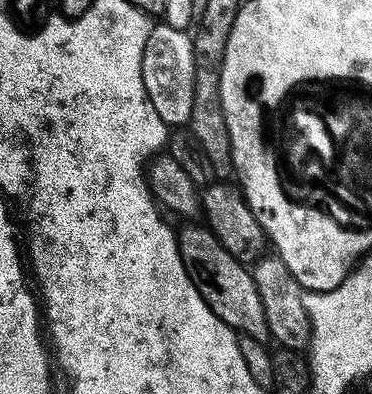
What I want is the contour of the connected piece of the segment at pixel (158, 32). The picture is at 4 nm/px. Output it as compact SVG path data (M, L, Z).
M164 22L155 23L149 32L148 41L144 44L141 73L144 79L145 92L156 109L158 120L164 121L168 128L180 128L187 125L192 112L192 91L195 90L195 59L192 57L193 35L183 28L168 26Z

